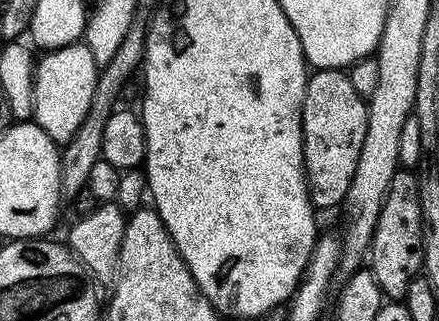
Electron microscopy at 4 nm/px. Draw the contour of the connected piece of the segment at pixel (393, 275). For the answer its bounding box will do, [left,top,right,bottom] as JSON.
[369,170,423,302]

